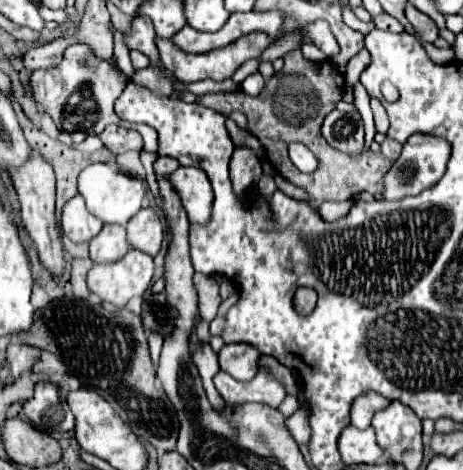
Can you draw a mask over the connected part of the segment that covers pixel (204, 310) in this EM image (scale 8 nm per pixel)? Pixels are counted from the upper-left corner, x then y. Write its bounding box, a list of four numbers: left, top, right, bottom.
[194,273,220,321]

